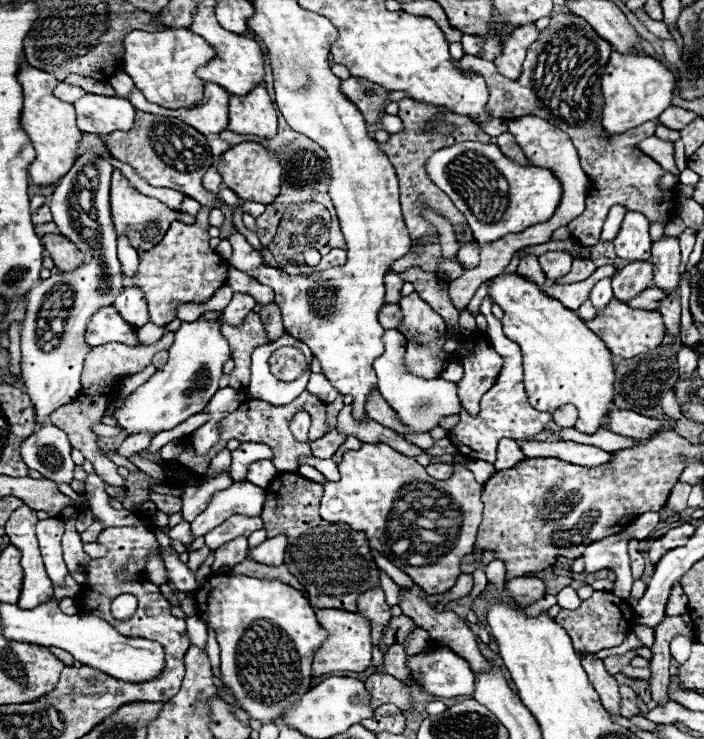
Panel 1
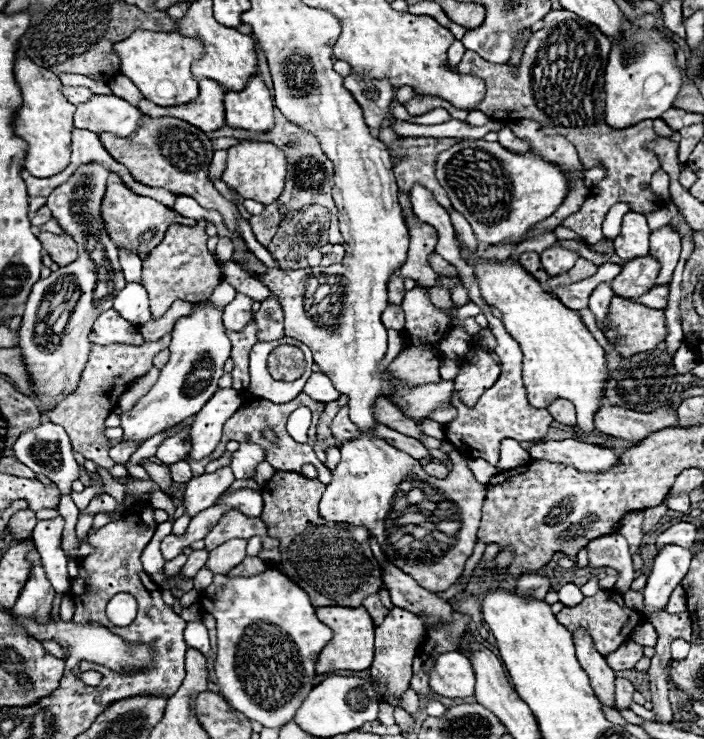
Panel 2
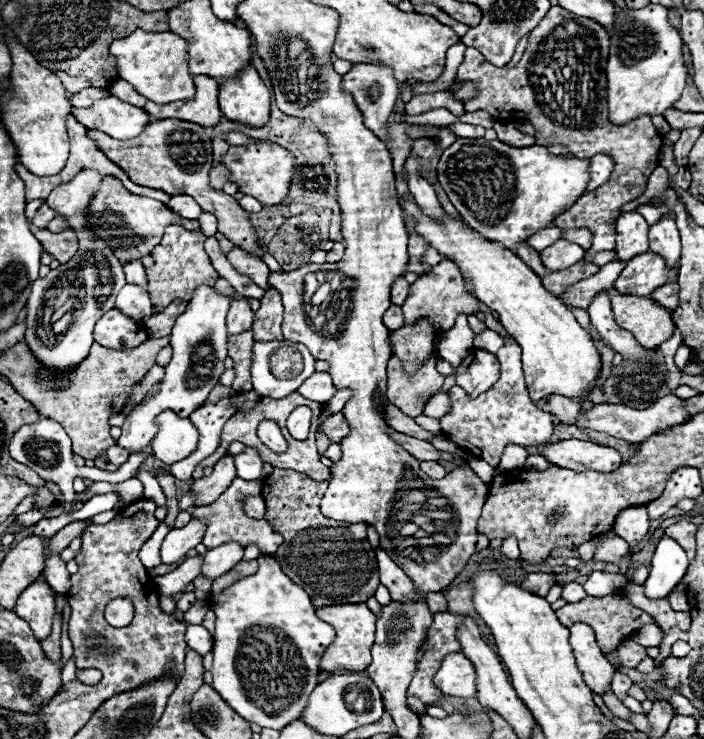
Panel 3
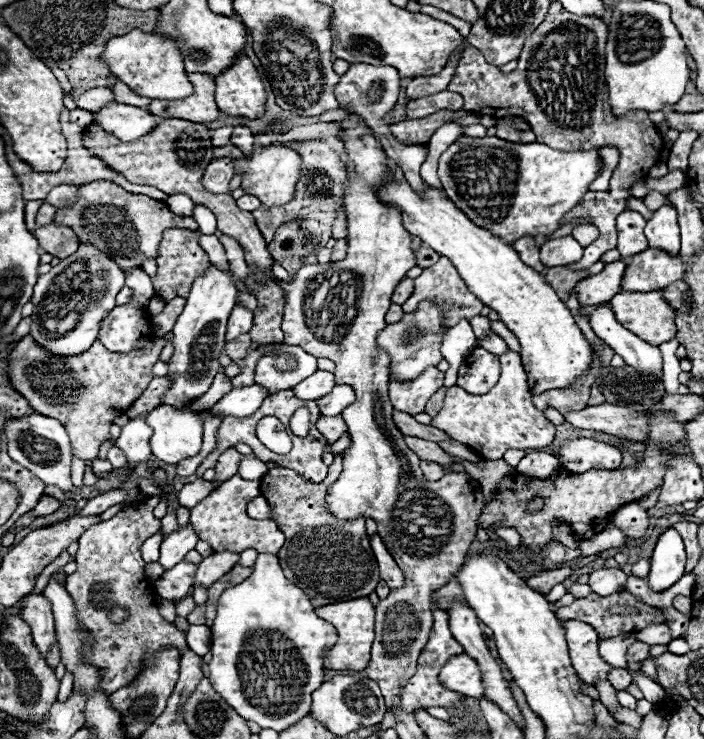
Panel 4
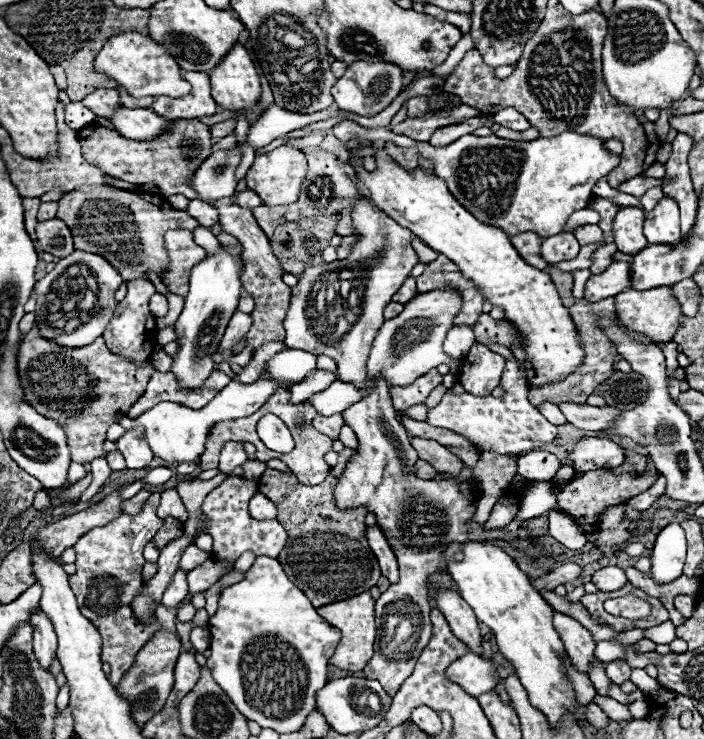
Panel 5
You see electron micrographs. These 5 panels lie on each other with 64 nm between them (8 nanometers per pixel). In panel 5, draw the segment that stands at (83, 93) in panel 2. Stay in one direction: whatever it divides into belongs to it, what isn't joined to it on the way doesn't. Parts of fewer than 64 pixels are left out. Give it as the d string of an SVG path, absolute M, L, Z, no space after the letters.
M114 88L96 90L96 92L88 94L82 102L84 102L84 106L88 106L96 116L104 116L104 118L114 116L116 110L122 108L122 104L120 104L120 96L118 96L118 90L114 90Z

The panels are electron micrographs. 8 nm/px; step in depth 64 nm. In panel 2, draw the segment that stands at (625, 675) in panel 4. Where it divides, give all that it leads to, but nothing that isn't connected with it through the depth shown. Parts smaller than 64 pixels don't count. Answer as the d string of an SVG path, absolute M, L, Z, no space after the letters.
M616 678L616 706L618 708L630 708L634 686L626 678Z

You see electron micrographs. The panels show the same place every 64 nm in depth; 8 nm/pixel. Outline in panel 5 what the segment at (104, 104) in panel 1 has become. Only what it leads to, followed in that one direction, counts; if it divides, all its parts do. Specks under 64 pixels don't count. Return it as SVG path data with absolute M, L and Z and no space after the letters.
M120 108L110 120L116 126L116 132L130 140L152 140L172 126L168 118L160 118L148 108Z

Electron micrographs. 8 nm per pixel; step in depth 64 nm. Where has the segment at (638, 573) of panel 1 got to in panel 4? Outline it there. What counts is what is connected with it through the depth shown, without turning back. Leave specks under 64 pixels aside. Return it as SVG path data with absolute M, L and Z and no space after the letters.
M630 502L630 504L624 504L622 508L616 510L614 514L614 526L622 528L622 532L636 540L636 538L642 538L646 528L648 528L648 516L646 516L646 508L638 506L636 502Z

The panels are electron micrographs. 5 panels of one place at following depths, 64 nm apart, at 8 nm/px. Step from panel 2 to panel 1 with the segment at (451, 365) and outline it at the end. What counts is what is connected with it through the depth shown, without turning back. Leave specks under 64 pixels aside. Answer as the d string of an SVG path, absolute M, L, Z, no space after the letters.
M450 360L448 364L446 364L446 368L442 370L442 374L440 374L444 380L450 380L450 382L458 382L460 378L462 378L462 364L460 362L456 362L456 360Z

